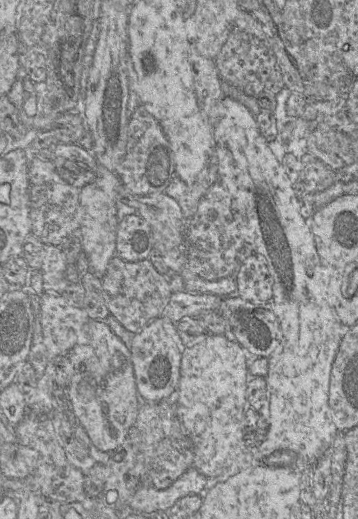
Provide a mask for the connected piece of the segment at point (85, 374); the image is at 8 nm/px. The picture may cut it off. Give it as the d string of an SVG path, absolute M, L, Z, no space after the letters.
M91 319L87 325L87 343L70 352L71 375L67 393L71 410L94 446L112 452L126 439L140 407L131 361L131 352L104 320Z

